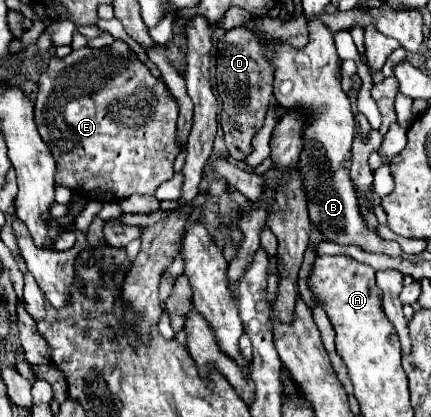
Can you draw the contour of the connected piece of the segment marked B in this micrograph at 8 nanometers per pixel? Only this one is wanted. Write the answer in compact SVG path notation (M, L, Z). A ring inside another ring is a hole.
M312 19L308 25L310 41L306 47L296 49L284 42L273 42L266 49L266 59L274 67L274 97L284 109L302 109L312 115L308 129L304 133L304 149L300 153L298 169L304 175L304 191L308 197L310 221L316 231L320 231L328 241L338 245L356 245L364 251L386 253L400 257L402 249L396 241L384 241L376 233L368 231L362 221L356 189L350 181L350 149L356 135L354 113L350 101L340 89L338 71L338 53L334 47L334 35L318 21ZM292 81L292 91L288 95L280 93L280 83ZM346 163L346 165L344 165Z

